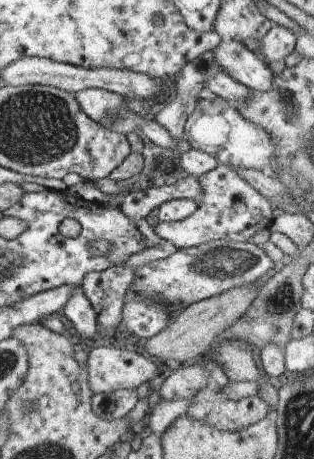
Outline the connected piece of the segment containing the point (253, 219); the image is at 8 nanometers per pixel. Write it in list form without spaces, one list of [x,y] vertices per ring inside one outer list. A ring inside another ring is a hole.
[[[219,164],[216,169],[201,175],[203,194],[198,209],[190,217],[173,223],[159,222],[153,230],[162,239],[171,241],[178,250],[214,241],[249,242],[261,229],[270,229],[278,213],[259,191],[239,177],[233,168]]]

